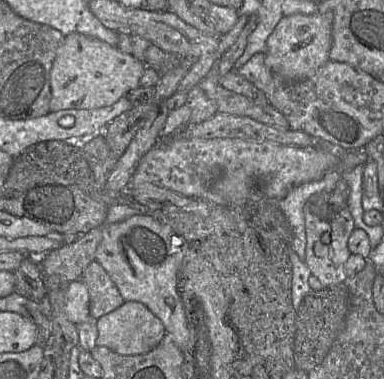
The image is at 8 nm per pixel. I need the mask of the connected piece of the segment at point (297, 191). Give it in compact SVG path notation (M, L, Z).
M315 179L299 184L291 188L284 197L276 200L294 231L292 250L296 252L302 262L305 260L306 247L304 206L310 198L319 198L321 190L328 181Z

